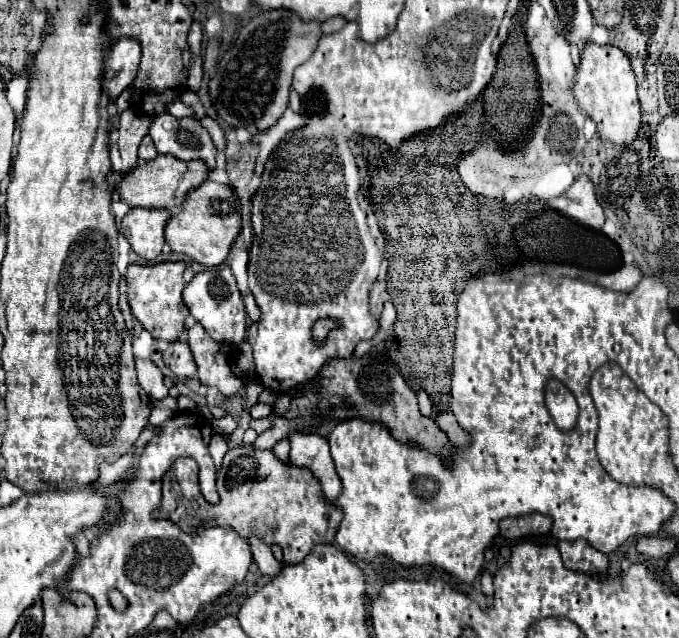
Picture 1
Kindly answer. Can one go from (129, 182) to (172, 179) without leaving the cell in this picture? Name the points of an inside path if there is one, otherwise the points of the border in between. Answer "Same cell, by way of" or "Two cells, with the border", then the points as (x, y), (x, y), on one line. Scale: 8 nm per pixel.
Same cell, by way of (151, 185)

